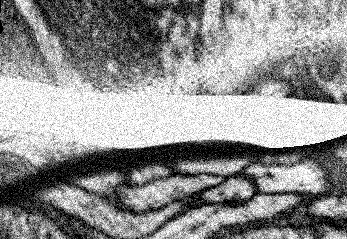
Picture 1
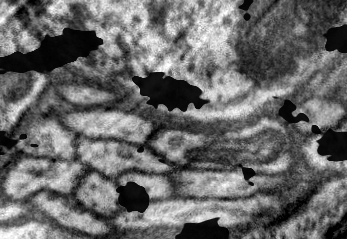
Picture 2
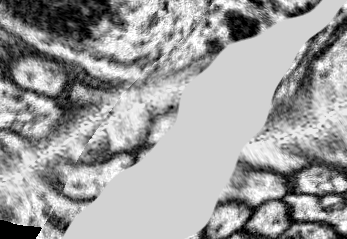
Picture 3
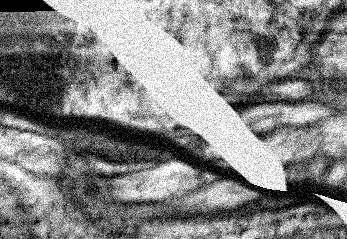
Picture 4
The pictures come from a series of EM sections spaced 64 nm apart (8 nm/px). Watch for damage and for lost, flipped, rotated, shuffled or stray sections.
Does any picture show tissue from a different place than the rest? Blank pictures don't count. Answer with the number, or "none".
none

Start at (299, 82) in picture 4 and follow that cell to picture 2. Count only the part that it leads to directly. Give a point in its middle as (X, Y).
(83, 97)

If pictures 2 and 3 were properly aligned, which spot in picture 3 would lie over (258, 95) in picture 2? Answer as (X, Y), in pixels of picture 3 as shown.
(84, 54)

